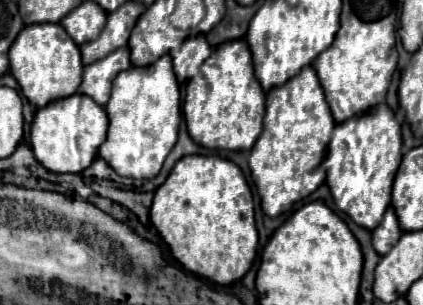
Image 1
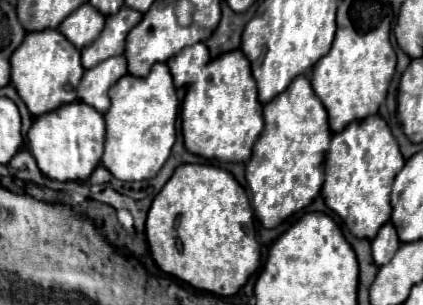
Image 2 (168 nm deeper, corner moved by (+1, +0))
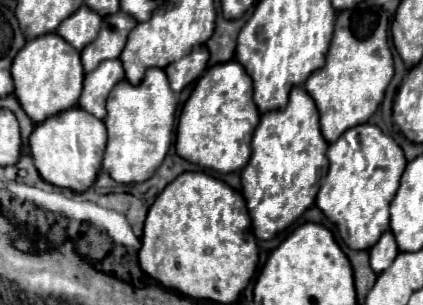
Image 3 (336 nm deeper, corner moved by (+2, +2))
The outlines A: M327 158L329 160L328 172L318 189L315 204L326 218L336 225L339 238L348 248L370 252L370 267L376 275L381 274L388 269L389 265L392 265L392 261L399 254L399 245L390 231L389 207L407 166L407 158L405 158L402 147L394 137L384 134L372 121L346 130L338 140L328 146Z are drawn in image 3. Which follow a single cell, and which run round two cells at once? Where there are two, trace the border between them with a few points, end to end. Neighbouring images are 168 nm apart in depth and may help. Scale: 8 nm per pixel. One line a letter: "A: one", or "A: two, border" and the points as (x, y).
A: two, border (389, 231), (384, 231), (368, 250)

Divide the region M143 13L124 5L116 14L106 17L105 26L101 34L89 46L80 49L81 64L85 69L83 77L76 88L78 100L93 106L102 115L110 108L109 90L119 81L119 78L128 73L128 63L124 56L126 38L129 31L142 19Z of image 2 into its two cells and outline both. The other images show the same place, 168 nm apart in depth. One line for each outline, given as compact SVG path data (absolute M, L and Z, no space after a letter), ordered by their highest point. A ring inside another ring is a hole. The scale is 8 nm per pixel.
M124 5L116 14L106 17L101 34L89 46L80 49L81 64L89 69L112 56L124 55L129 31L142 19L143 13Z
M124 55L112 56L93 68L85 69L76 88L78 100L93 106L102 115L110 108L109 90L128 73L128 63Z

